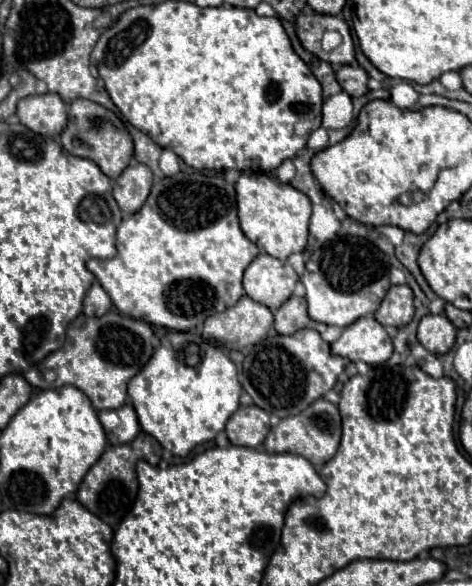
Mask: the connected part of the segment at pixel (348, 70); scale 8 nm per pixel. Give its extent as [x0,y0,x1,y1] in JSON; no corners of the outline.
[336,64,368,98]

